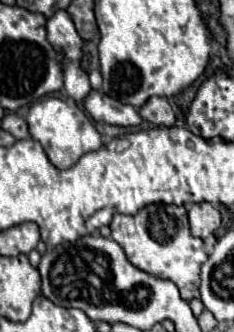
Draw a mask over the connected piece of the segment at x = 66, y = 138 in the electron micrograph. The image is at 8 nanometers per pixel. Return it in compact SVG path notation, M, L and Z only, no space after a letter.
M45 97L29 107L25 121L29 127L31 139L37 139L43 145L49 161L59 169L69 169L71 165L77 163L81 155L89 151L97 151L103 145L101 135L97 133L97 129L93 127L85 111L77 103L71 103L71 101L63 101L57 97Z

